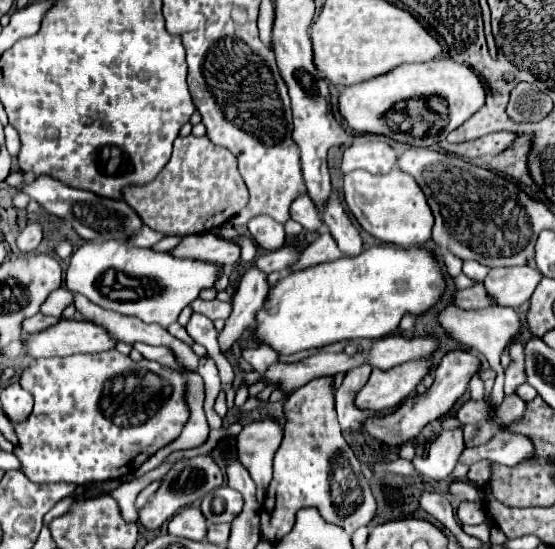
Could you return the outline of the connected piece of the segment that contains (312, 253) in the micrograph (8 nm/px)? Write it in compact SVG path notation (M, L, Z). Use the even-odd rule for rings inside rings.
M325 228L315 242L311 242L307 248L303 248L299 262L293 264L291 270L303 270L303 268L309 268L309 266L315 266L315 264L321 264L321 262L339 260L343 256L345 254L339 250L339 246L333 240L331 232Z

